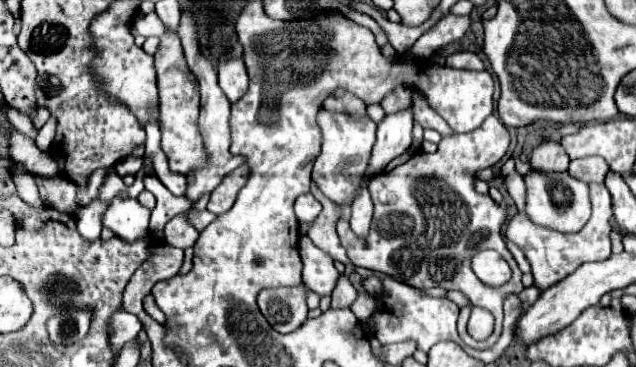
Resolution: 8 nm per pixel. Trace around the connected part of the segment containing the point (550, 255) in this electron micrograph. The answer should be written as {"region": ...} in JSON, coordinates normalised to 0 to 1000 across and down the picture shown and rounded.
{"region":[[[928,499],[928,548],[931,548],[931,591],[909,635],[877,635],[871,624],[858,624],[830,597],[827,580],[814,575],[796,613],[792,646],[811,662],[830,717],[836,722],[840,777],[846,787],[862,787],[871,771],[884,766],[890,749],[903,744],[921,711],[950,711],[959,700],[959,624],[962,624],[962,542],[956,515],[947,499]]]}

